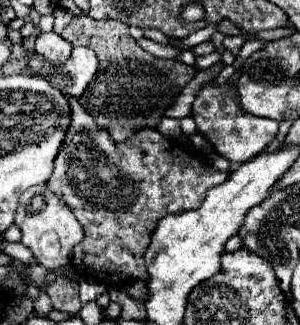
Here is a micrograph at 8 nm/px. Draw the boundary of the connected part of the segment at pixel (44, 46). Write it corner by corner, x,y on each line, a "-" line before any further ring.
54,31
40,33
36,37
36,55
42,57
52,67
60,67
60,63
66,63
70,53
72,53
72,45

